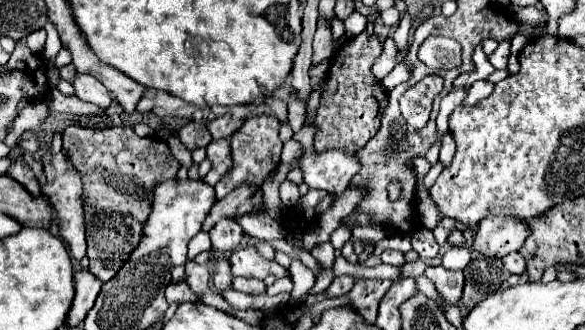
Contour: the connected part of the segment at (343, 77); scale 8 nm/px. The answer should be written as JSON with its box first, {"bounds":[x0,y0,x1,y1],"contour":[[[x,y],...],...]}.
{"bounds":[316,31,388,155],"contour":[[[362,31],[360,35],[352,37],[346,49],[338,49],[334,53],[326,77],[326,89],[320,97],[320,107],[316,115],[316,151],[340,149],[346,155],[354,155],[360,147],[366,145],[370,137],[376,135],[376,119],[382,117],[388,103],[388,93],[382,81],[376,79],[372,73],[372,65],[380,53],[382,43],[378,35],[368,35],[368,31]]]}

